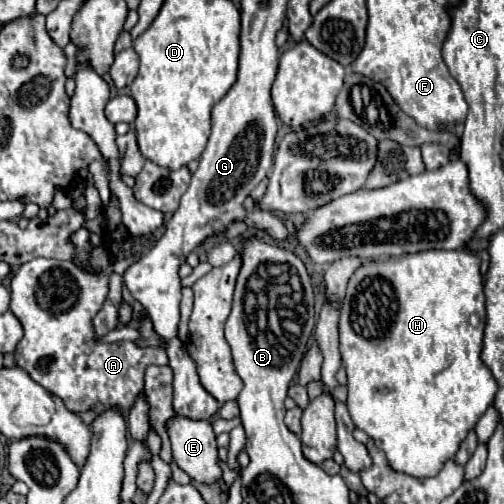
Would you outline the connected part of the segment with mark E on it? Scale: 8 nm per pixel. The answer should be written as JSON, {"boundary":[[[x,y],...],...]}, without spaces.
{"boundary":[[[175,415],[173,419],[167,421],[167,433],[173,449],[173,459],[175,463],[195,481],[201,483],[217,483],[221,479],[221,467],[217,465],[219,455],[217,455],[217,443],[215,443],[215,433],[211,429],[211,421],[207,419],[189,419],[183,415]]]}

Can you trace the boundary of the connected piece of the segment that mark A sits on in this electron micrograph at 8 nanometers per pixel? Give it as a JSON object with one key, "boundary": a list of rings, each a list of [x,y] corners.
{"boundary":[[[121,257],[121,259],[117,259],[111,267],[93,273],[93,271],[87,271],[87,269],[75,265],[73,261],[31,259],[31,261],[27,261],[27,263],[23,263],[23,265],[19,267],[19,271],[15,273],[15,277],[13,277],[13,281],[11,281],[11,311],[13,311],[13,315],[21,321],[23,329],[25,329],[25,335],[23,335],[23,339],[19,341],[17,349],[15,349],[15,363],[17,363],[17,367],[21,367],[23,371],[27,371],[29,377],[31,377],[35,383],[39,383],[41,387],[45,387],[49,393],[61,397],[61,399],[65,401],[67,409],[71,409],[71,411],[75,411],[75,413],[85,413],[85,411],[89,411],[89,409],[91,409],[93,405],[97,405],[97,403],[103,403],[105,407],[117,407],[121,413],[129,411],[129,409],[133,407],[135,399],[137,399],[137,397],[141,395],[141,391],[143,391],[143,373],[145,373],[145,367],[151,365],[151,363],[167,365],[167,361],[169,361],[163,347],[139,347],[139,345],[133,343],[133,341],[115,341],[115,343],[99,343],[99,341],[97,341],[97,333],[95,333],[95,327],[93,327],[93,317],[97,315],[97,311],[103,307],[103,303],[105,303],[105,299],[107,299],[109,275],[111,275],[111,273],[123,273],[133,261],[135,261],[135,257]]]}

